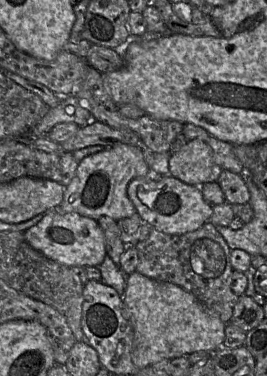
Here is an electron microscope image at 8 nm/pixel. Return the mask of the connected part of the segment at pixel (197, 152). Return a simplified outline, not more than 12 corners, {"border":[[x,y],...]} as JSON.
{"border":[[188,140],[170,153],[170,174],[201,186],[217,182],[211,148]]}

